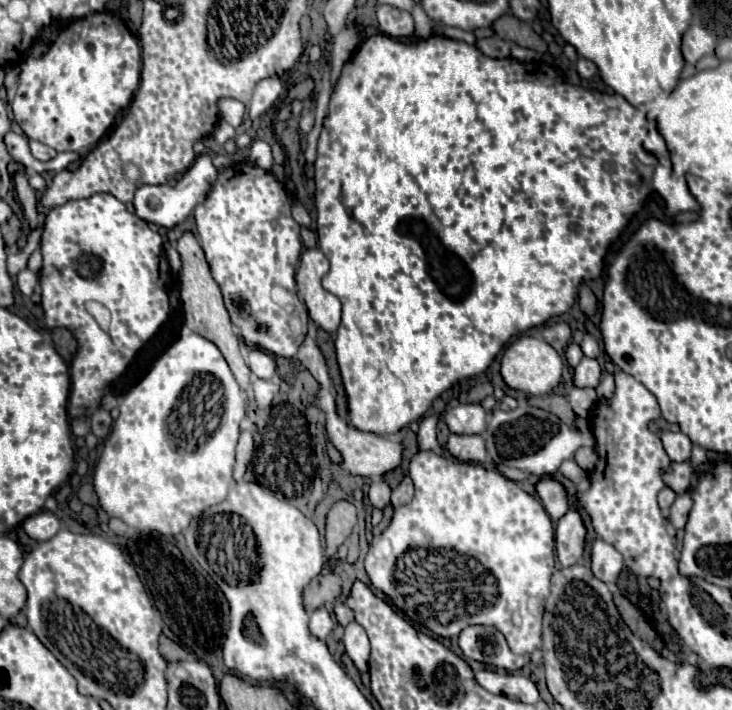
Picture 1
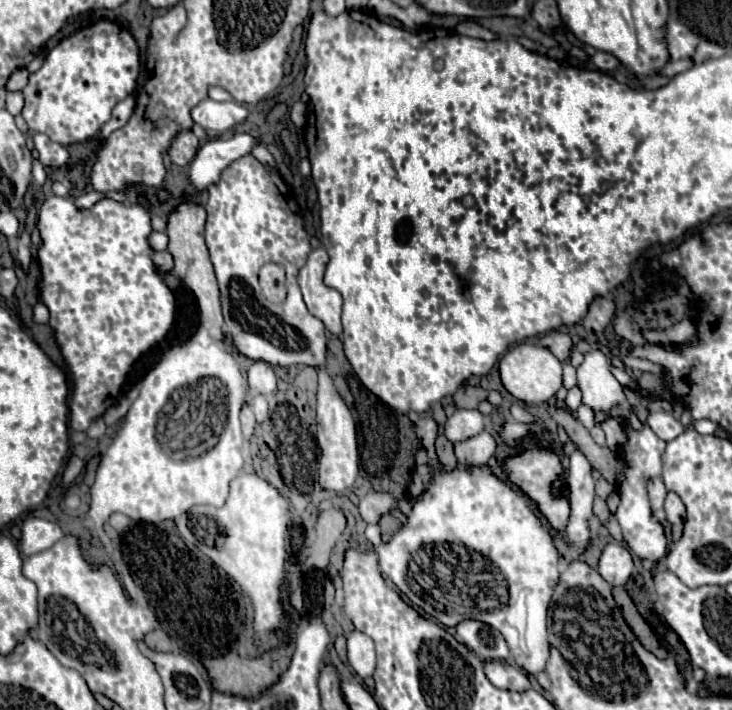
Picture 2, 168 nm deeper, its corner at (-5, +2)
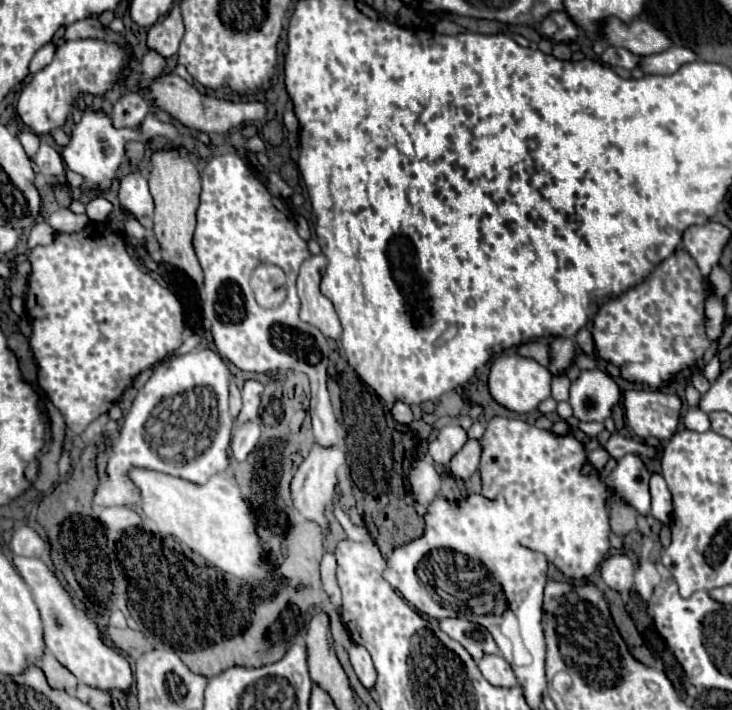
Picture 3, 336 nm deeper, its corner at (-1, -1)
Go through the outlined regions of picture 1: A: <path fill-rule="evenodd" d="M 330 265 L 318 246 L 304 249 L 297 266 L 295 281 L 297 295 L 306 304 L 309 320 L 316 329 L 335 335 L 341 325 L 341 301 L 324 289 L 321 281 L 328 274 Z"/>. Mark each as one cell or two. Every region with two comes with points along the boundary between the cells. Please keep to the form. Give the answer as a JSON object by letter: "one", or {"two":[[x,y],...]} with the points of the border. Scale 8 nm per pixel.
{"A":"one"}

